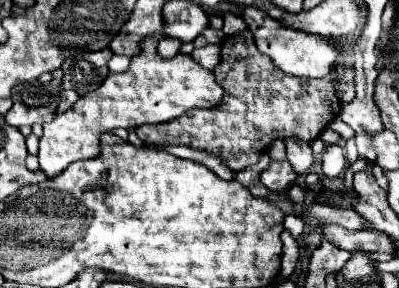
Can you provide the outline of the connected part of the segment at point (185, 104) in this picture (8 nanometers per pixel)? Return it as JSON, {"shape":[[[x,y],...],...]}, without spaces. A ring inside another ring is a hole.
{"shape":[[[147,37],[143,41],[143,53],[131,59],[131,67],[125,73],[111,73],[97,91],[93,91],[93,115],[83,115],[81,111],[77,111],[75,107],[57,115],[53,123],[45,123],[43,125],[43,137],[39,139],[39,165],[41,171],[47,177],[55,177],[59,175],[67,165],[71,165],[73,161],[79,159],[95,159],[101,153],[101,145],[99,145],[99,137],[101,133],[113,131],[113,129],[135,129],[139,125],[145,123],[165,123],[171,121],[179,115],[183,115],[185,111],[193,109],[193,107],[201,107],[201,109],[213,109],[223,101],[223,87],[217,85],[215,77],[211,71],[203,69],[199,63],[193,61],[191,55],[183,55],[179,53],[173,59],[163,59],[157,53],[157,39],[155,37]]]}

